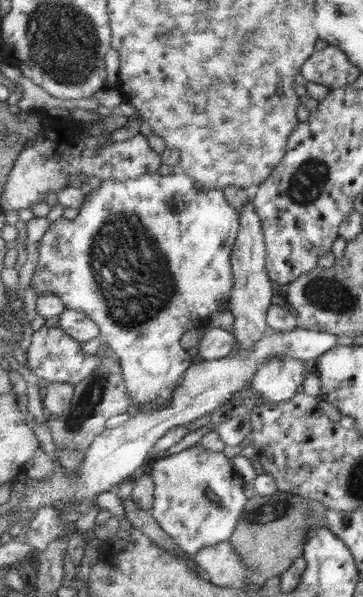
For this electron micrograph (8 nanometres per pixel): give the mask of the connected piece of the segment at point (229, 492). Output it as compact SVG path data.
M198 442L153 463L155 500L150 512L179 547L192 555L205 547L229 541L249 502L244 493L244 477L228 459L223 452L210 451Z

